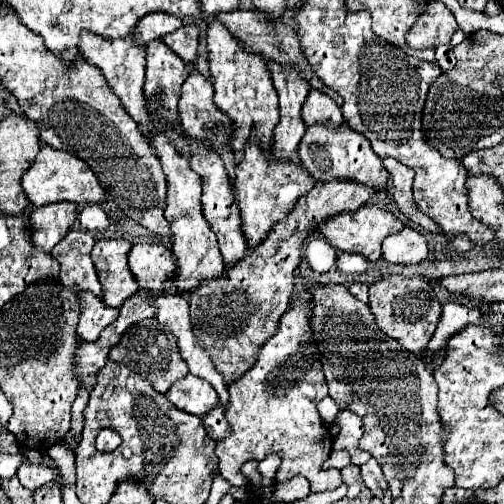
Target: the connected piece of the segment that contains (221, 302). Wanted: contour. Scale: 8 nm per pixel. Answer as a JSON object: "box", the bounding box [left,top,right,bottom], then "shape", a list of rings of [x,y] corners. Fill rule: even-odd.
{"box":[187,179,373,383],"shape":[[[333,179],[327,183],[317,181],[315,187],[295,203],[287,217],[267,233],[263,243],[259,243],[255,249],[249,249],[247,255],[233,267],[225,269],[221,277],[205,281],[187,295],[193,333],[209,353],[225,383],[239,379],[239,375],[243,375],[255,363],[257,349],[271,335],[275,335],[279,317],[289,307],[293,295],[295,269],[303,257],[303,241],[315,223],[341,211],[359,209],[373,195],[373,187],[355,183],[351,179]]]}

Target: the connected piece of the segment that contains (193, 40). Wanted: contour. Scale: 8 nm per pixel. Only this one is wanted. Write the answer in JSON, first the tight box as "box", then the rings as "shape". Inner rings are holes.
{"box":[161,25,199,63],"shape":[[[183,25],[177,31],[161,37],[185,63],[193,63],[197,57],[199,29],[195,25]]]}

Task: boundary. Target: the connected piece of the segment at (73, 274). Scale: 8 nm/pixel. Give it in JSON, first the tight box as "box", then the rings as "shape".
{"box":[51,229,101,297],"shape":[[[71,229],[69,235],[53,247],[51,255],[61,265],[59,281],[63,285],[75,285],[79,291],[93,291],[97,297],[101,297],[101,285],[91,261],[93,245],[95,239],[91,233]]]}

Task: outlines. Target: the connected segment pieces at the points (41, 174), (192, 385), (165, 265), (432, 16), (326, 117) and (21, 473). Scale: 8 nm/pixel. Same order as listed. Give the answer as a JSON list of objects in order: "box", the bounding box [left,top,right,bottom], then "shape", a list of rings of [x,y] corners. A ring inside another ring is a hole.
[{"box":[21,145,105,207],"shape":[[[49,145],[41,147],[33,165],[25,171],[21,185],[23,185],[23,191],[27,193],[31,205],[35,205],[35,207],[43,207],[43,205],[57,203],[57,201],[73,201],[77,205],[105,201],[105,191],[101,189],[95,173],[89,169],[89,165],[71,153],[57,151]]]},{"box":[167,373,219,417],"shape":[[[187,373],[183,379],[179,379],[167,391],[167,397],[175,407],[179,407],[191,415],[197,415],[197,417],[203,417],[219,403],[219,397],[217,397],[215,389],[211,387],[211,383],[205,383],[203,379],[197,379],[191,373]]]},{"box":[129,243,177,291],"shape":[[[135,243],[129,251],[129,269],[139,287],[159,291],[177,271],[173,253],[161,243]]]},{"box":[407,1,457,49],"shape":[[[431,1],[423,13],[423,19],[419,19],[419,23],[415,23],[415,27],[409,31],[407,43],[415,49],[437,47],[441,43],[449,43],[455,29],[457,23],[449,7],[445,3]]]},{"box":[301,89,343,127],"shape":[[[311,89],[303,109],[301,109],[301,117],[307,125],[311,123],[321,123],[327,127],[337,127],[339,123],[343,123],[343,115],[341,115],[341,107],[325,93]]]},{"box":[17,465,55,491],"shape":[[[21,465],[17,471],[17,477],[23,487],[37,491],[43,485],[53,481],[55,471],[51,471],[51,467],[43,467],[43,465]]]}]

